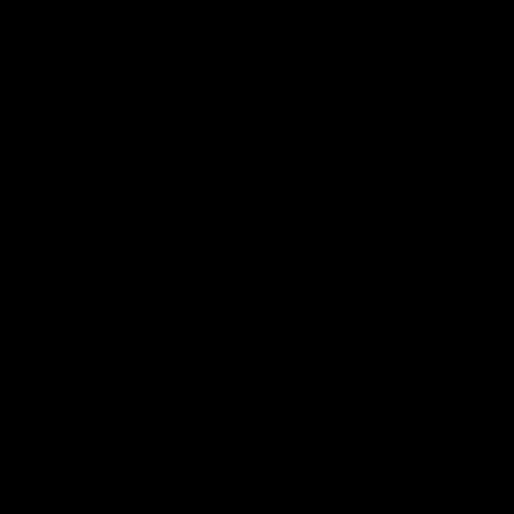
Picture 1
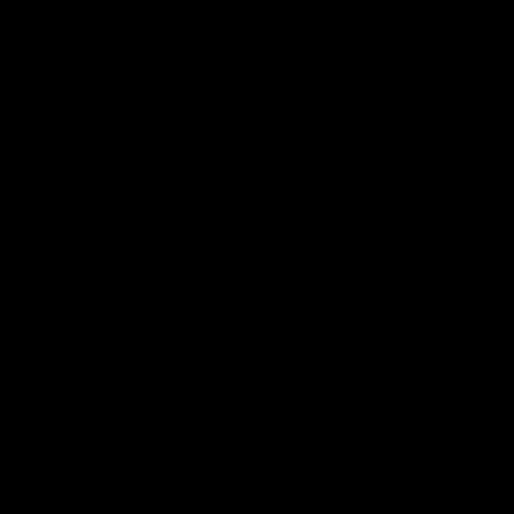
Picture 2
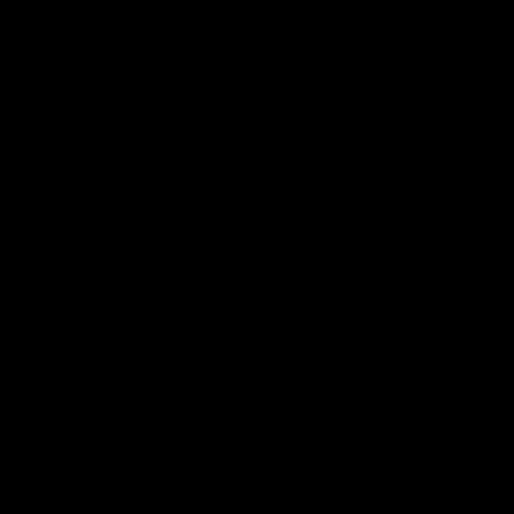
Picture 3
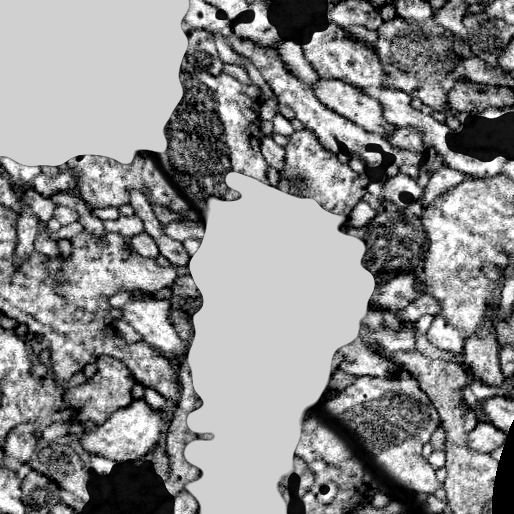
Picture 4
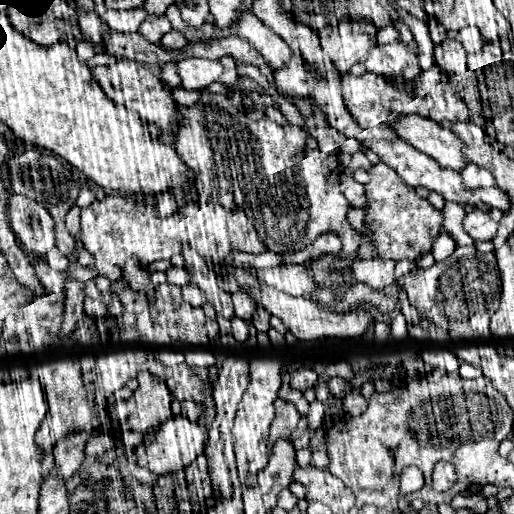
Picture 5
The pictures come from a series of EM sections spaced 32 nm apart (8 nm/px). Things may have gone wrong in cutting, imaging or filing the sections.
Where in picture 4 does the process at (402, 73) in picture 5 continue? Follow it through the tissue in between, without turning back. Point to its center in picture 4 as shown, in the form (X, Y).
(352, 11)

